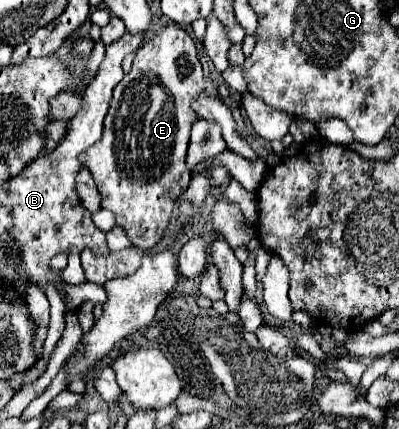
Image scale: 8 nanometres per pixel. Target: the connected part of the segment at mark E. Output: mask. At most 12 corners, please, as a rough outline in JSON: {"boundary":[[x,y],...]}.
{"boundary":[[178,24],[140,46],[82,154],[102,208],[150,250],[190,186],[204,92]]}

